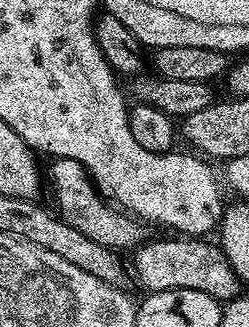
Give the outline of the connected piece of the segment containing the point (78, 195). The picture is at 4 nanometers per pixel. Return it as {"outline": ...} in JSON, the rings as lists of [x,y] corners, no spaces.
{"outline":[[[55,158],[46,165],[45,180],[51,183],[51,196],[55,199],[54,211],[60,220],[65,221],[73,230],[81,230],[85,238],[97,242],[106,248],[116,250],[133,250],[148,239],[148,225],[144,221],[112,206],[99,195],[99,189],[91,180],[91,176],[73,158]]]}

